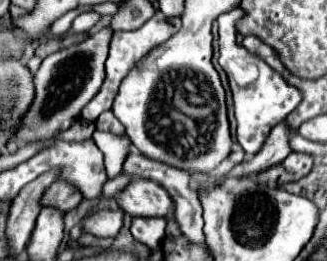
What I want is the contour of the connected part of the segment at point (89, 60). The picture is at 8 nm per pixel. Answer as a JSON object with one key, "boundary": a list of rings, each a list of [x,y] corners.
{"boundary":[[[103,28],[91,38],[73,44],[69,48],[63,48],[43,60],[41,68],[35,74],[35,100],[31,110],[21,120],[21,128],[17,134],[19,138],[27,142],[49,140],[55,134],[67,130],[79,118],[81,108],[97,94],[105,78],[105,60],[107,60],[111,36],[113,30]]]}

